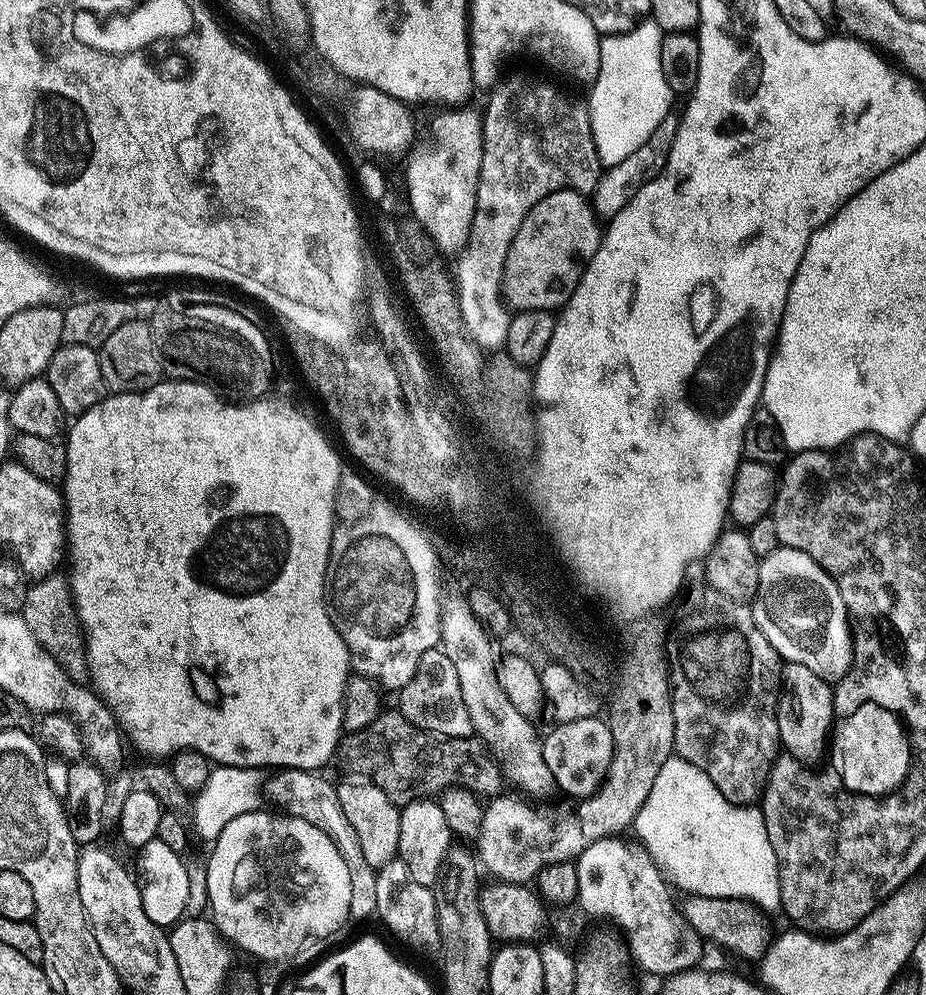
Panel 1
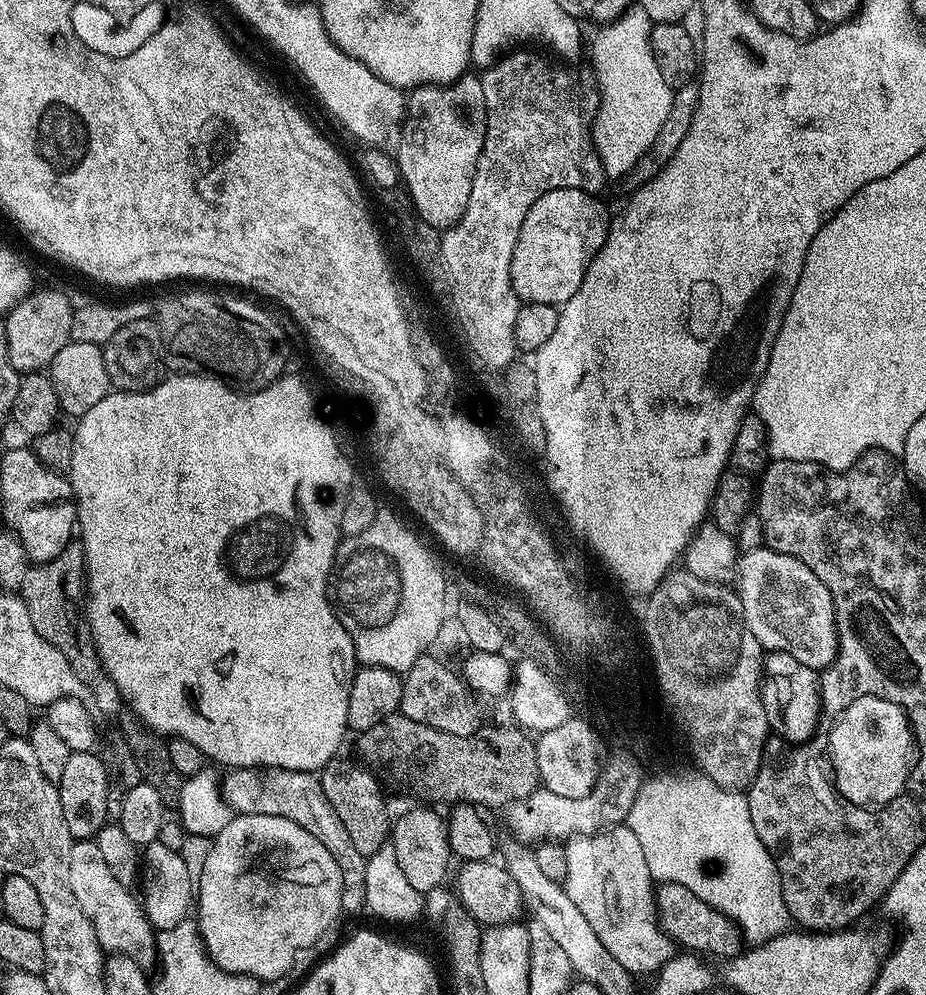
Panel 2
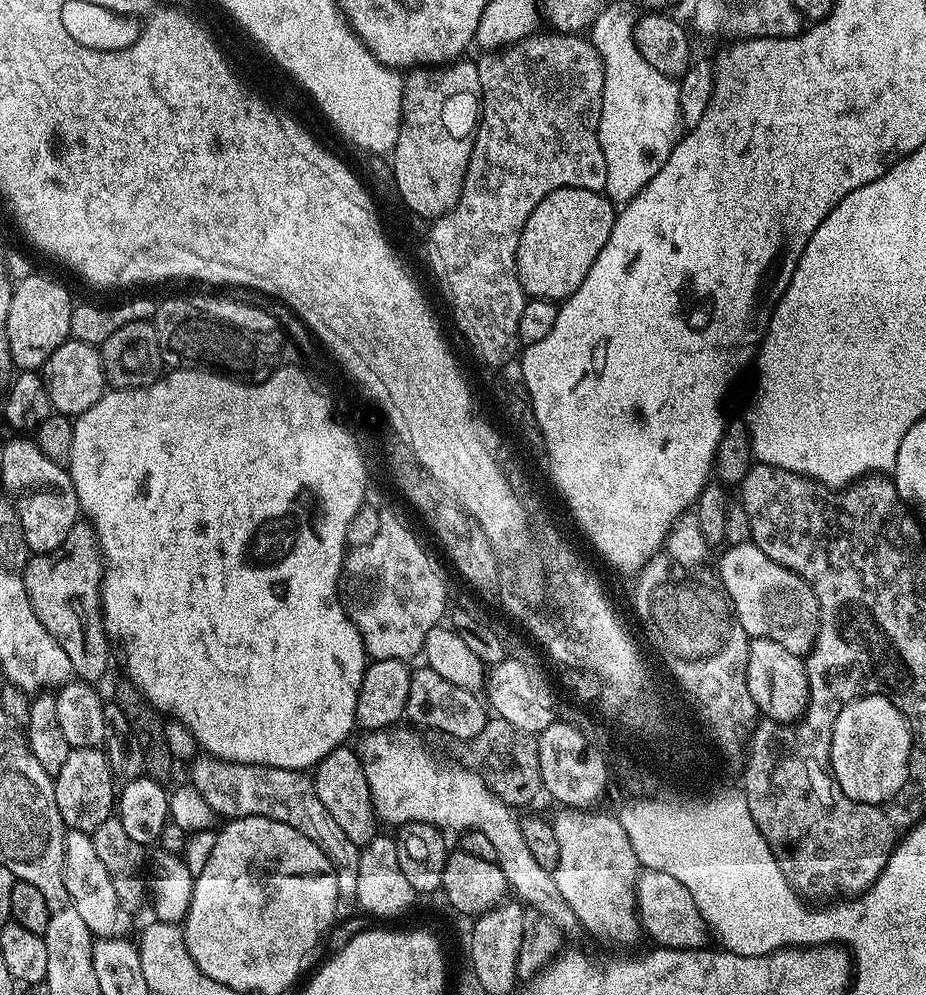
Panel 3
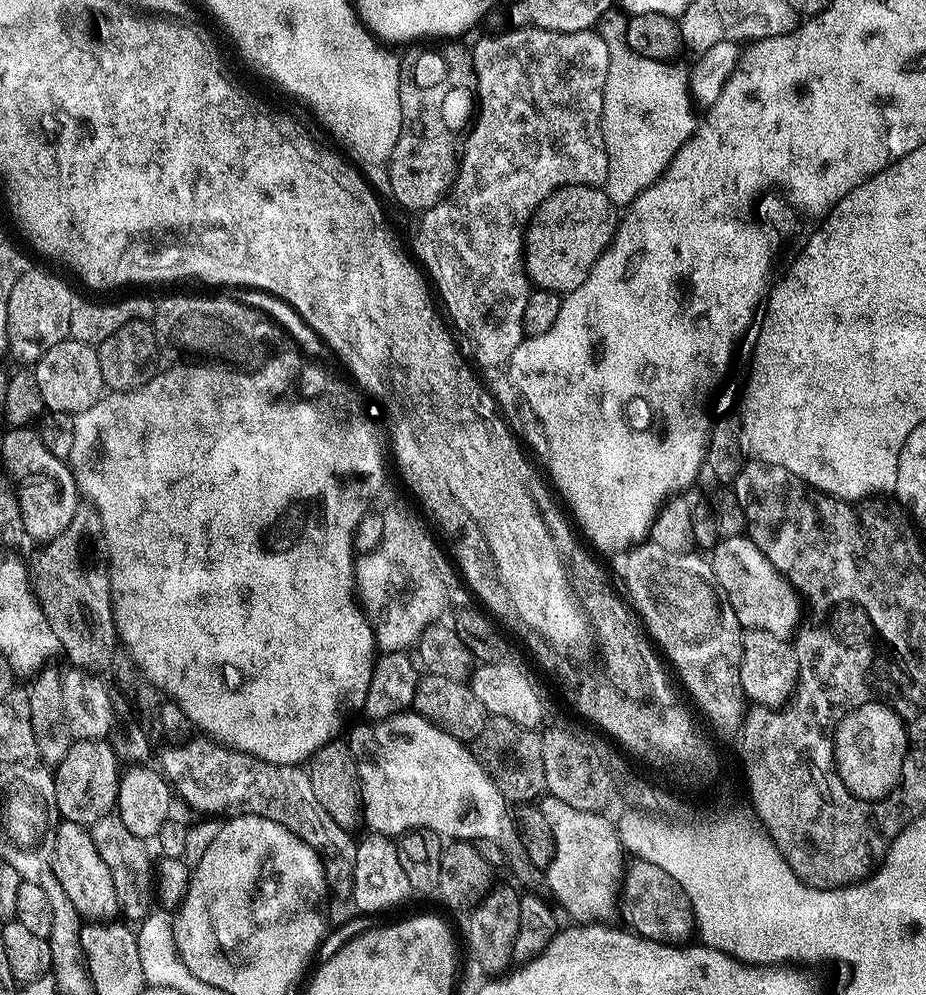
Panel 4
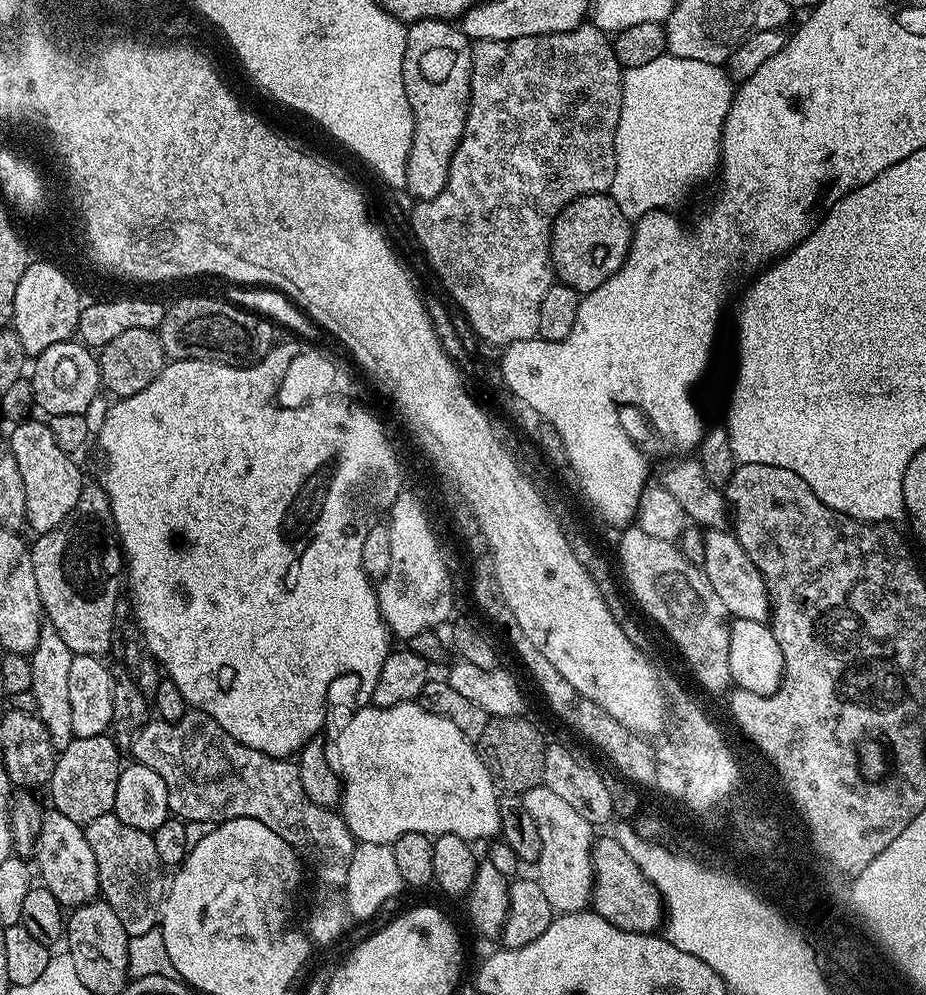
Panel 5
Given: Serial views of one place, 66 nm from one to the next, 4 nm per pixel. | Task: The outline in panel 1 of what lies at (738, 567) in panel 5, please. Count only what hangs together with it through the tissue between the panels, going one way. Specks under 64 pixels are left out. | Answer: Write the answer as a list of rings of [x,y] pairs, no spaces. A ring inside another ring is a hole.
[[[778,546],[772,553],[759,557],[758,586],[751,601],[752,621],[762,630],[766,642],[774,646],[781,661],[789,664],[801,664],[814,670],[818,678],[829,682],[840,681],[852,669],[852,629],[848,622],[848,611],[844,605],[838,586],[832,576],[802,550]]]

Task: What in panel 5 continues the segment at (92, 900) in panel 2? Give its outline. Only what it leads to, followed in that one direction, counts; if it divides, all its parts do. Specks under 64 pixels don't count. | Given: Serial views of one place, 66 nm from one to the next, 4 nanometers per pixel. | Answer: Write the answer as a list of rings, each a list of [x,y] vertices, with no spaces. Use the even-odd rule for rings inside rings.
[[[55,810],[44,812],[40,833],[36,836],[34,868],[38,873],[39,883],[48,888],[50,894],[54,894],[54,898],[58,898],[58,902],[65,909],[71,910],[97,899],[100,883],[98,862],[94,862],[94,850],[90,850],[90,842],[86,842],[84,828],[70,822],[66,814]]]

